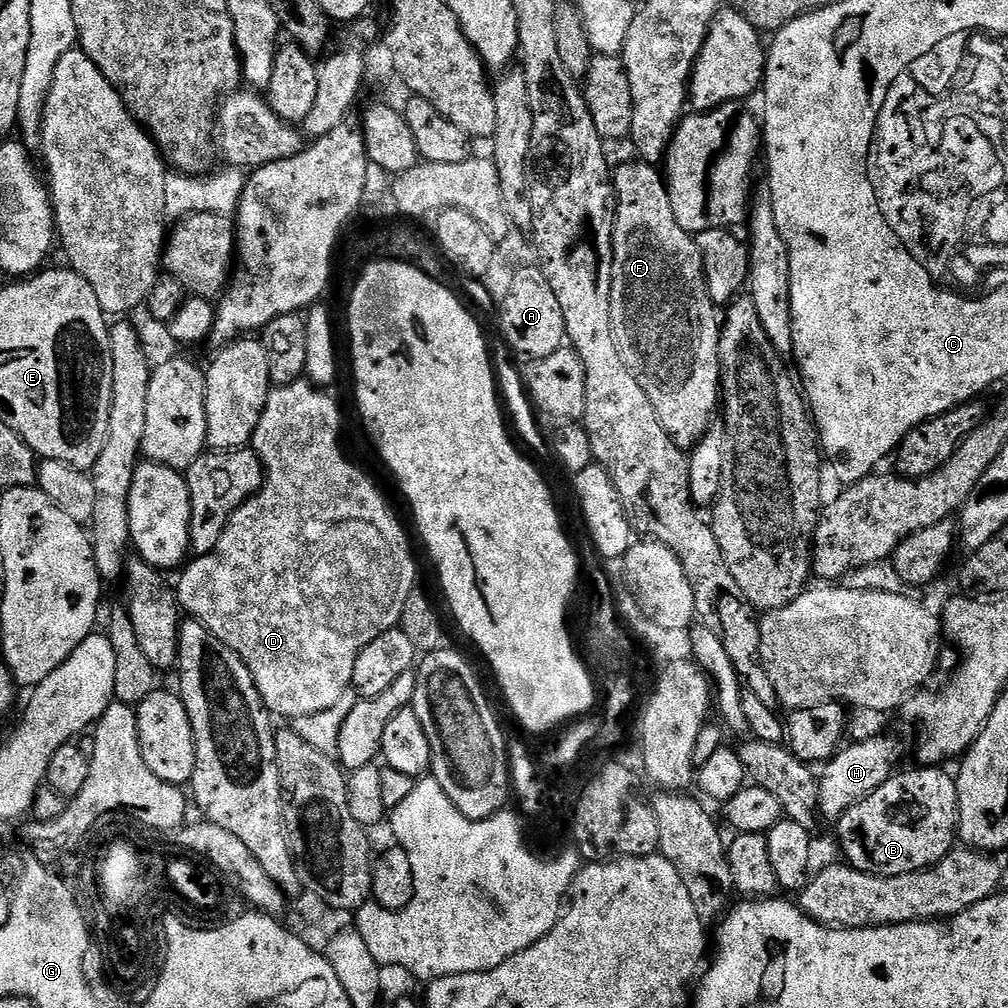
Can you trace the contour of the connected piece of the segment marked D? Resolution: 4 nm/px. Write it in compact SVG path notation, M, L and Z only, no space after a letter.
M304 378L295 380L293 384L273 387L268 393L266 410L262 410L262 418L254 430L250 445L252 451L264 463L264 484L259 492L250 497L228 520L218 546L214 546L210 554L196 556L193 564L189 563L179 573L180 584L175 585L181 609L191 619L204 624L206 630L214 634L214 638L218 638L230 651L236 652L242 658L242 662L254 678L264 707L276 718L313 716L322 710L333 708L352 688L354 662L358 662L358 654L362 654L362 650L366 650L366 646L370 646L370 642L374 642L378 634L386 634L399 625L406 600L417 587L416 564L412 561L412 548L408 545L408 536L404 533L399 518L392 513L391 506L384 501L383 494L376 489L375 482L344 457L344 452L340 449L340 408L328 395L327 391L317 388Z

